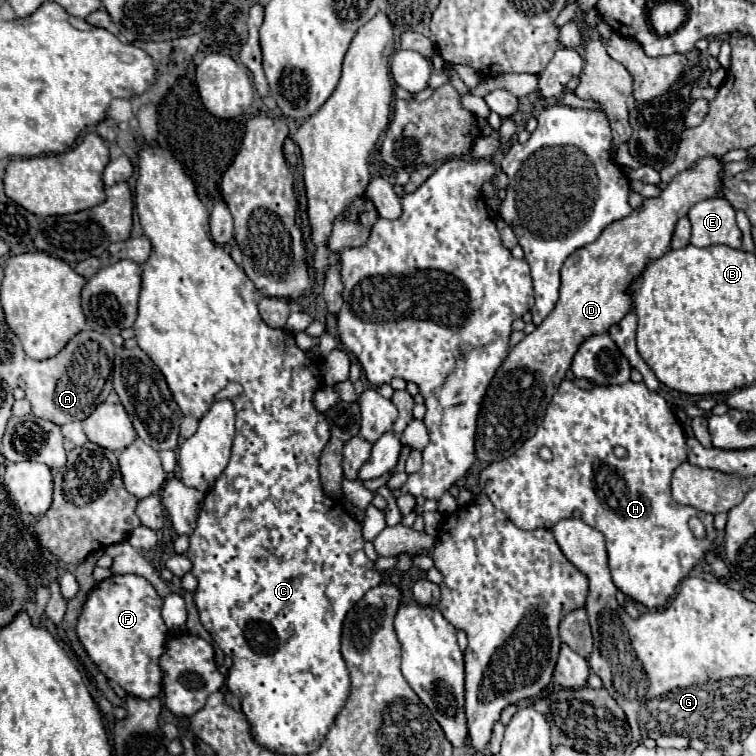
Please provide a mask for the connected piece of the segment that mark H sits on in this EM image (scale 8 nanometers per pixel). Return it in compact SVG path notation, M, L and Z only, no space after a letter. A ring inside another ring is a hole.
M563 379L537 433L527 439L527 443L523 443L515 455L485 467L479 475L479 485L487 493L489 501L497 509L505 511L519 529L551 529L557 521L571 517L571 511L579 511L579 519L601 531L605 537L613 583L635 603L641 603L647 609L657 609L675 595L679 581L687 577L689 571L705 557L705 551L713 549L717 537L713 515L695 507L679 505L671 497L671 473L683 461L687 461L687 441L683 427L661 395L649 391L643 383L633 381L605 389L597 387L583 391L571 379ZM543 445L551 449L551 461L539 459L537 453ZM617 445L627 451L625 457L615 455ZM693 515L703 521L707 531L705 539L697 539L691 533L687 521Z

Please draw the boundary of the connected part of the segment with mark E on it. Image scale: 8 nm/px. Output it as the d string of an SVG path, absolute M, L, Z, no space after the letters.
M711 197L689 209L691 245L741 247L741 231L735 223L735 209L723 197Z

